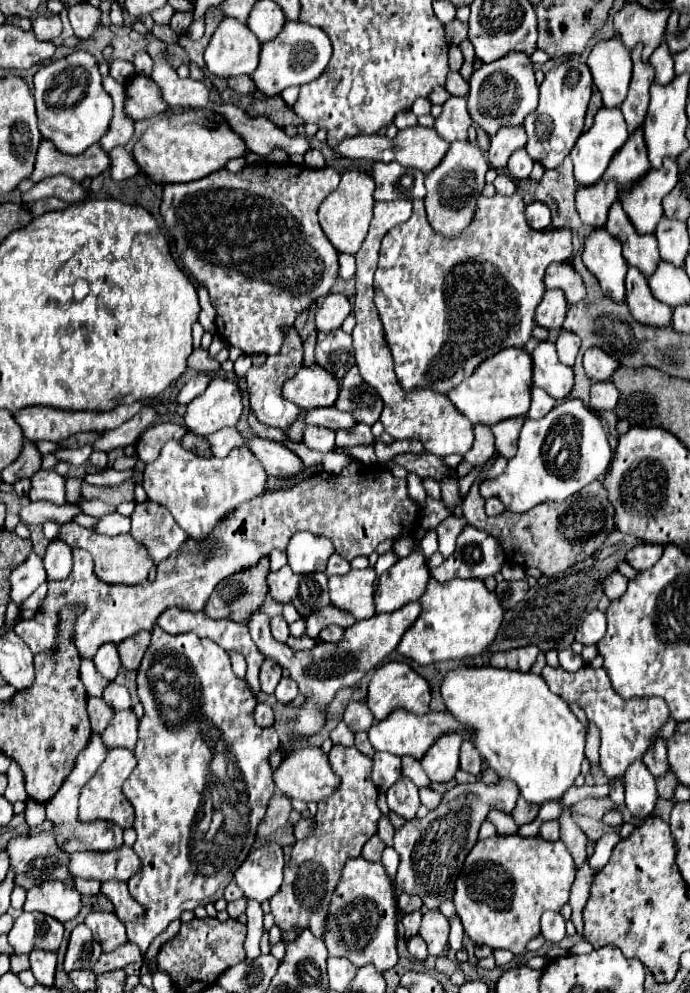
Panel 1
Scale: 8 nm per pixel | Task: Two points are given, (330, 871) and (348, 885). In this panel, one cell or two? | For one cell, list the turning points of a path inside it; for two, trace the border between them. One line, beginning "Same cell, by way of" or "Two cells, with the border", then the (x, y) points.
Two cells, with the border (322, 938), (331, 895), (339, 879), (342, 877), (343, 867), (347, 859), (359, 858), (361, 856)

